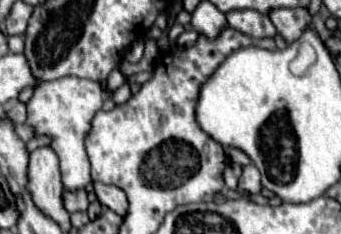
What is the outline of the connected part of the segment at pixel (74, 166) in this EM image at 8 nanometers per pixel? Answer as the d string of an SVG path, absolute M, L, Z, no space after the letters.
M65 77L41 83L39 87L35 87L35 93L27 103L27 123L35 129L37 135L53 137L51 147L59 155L65 189L83 189L85 185L91 183L89 159L83 147L83 139L91 127L93 115L101 109L101 105L103 105L101 85L93 83L91 79L77 79L77 77Z

